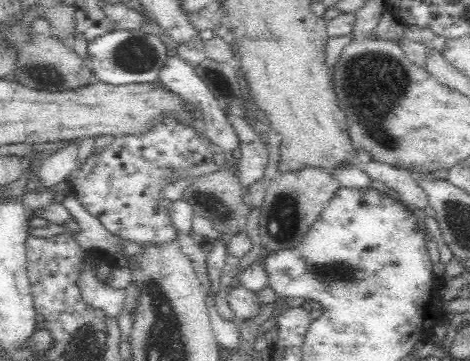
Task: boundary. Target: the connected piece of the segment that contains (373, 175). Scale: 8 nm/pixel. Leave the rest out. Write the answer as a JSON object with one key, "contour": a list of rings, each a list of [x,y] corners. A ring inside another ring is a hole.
{"contour":[[[374,160],[362,166],[362,169],[372,180],[388,186],[391,195],[402,204],[416,209],[428,206],[426,191],[416,183],[416,174],[409,169]]]}

